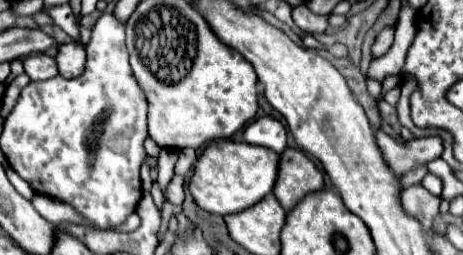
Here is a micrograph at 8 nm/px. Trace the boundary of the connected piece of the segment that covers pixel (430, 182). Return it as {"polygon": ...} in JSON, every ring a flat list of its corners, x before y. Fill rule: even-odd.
{"polygon":[[427,173,427,175,423,177,421,185,423,185,429,193,433,193,433,195,441,195,441,187,443,187,443,185,441,185,441,179,439,179,439,177]]}

